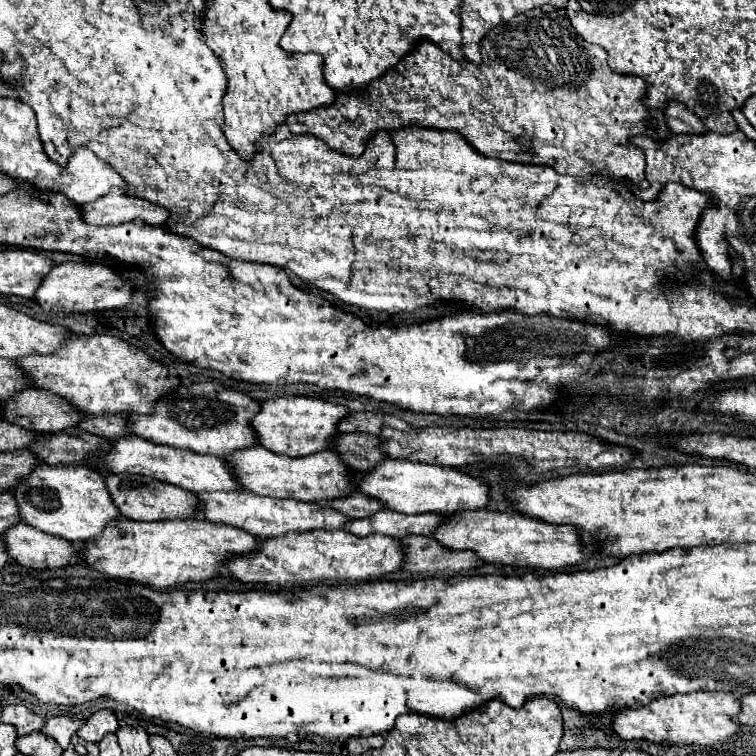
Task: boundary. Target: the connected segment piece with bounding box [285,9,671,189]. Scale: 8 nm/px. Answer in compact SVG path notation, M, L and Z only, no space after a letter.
M531 9L515 15L513 19L493 27L481 41L483 61L479 65L461 59L451 59L445 51L429 41L413 47L397 65L385 71L379 79L369 81L365 89L337 91L331 105L321 105L311 111L291 113L285 125L291 133L313 133L329 147L345 151L347 155L361 155L365 143L377 129L399 129L403 125L417 125L427 129L457 131L471 147L485 157L497 157L503 161L549 165L557 173L589 175L603 173L607 177L629 177L639 187L649 187L643 169L645 155L639 147L629 143L633 135L645 135L655 141L671 137L665 125L663 111L647 109L639 103L645 91L641 77L619 75L607 65L607 51L601 45L581 39L571 23L559 13L545 13Z

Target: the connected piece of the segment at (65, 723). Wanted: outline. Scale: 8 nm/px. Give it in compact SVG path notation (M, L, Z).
M59 715L59 717L51 717L45 721L45 727L43 727L43 733L51 739L55 739L59 743L61 749L65 749L71 741L71 737L81 729L83 721L79 719L71 719L71 717L65 717L65 715Z

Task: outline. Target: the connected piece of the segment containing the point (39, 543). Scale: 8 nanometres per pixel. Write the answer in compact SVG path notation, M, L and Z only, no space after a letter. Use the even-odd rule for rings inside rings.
M25 523L11 527L1 539L7 543L11 557L31 569L59 569L81 561L81 553L71 541L33 529Z

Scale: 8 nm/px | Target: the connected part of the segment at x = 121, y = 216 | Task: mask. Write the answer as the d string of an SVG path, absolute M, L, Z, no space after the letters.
M113 187L109 195L103 195L97 199L97 203L87 203L83 207L83 219L89 225L119 225L131 219L141 219L147 225L159 225L165 227L169 221L169 211L161 205L149 203L141 197L129 197L121 189Z

